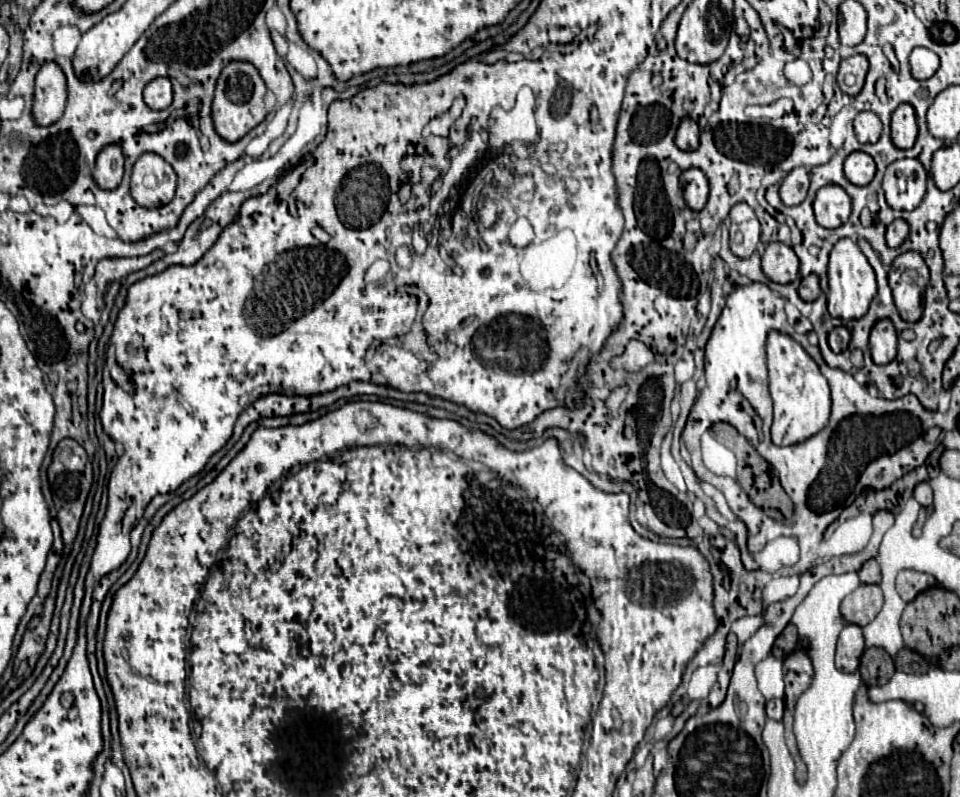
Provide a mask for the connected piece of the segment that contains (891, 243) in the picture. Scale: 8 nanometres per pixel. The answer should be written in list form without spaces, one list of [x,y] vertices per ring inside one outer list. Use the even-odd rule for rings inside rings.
[[[896,219],[894,223],[890,223],[888,229],[886,229],[886,243],[888,243],[888,247],[900,247],[902,241],[906,239],[908,231],[910,231],[910,225],[904,219]]]

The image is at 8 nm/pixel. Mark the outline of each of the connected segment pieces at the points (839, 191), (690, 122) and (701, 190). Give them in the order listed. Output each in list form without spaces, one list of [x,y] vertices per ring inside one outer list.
[[[826,185],[816,193],[814,199],[816,221],[826,229],[836,229],[848,221],[850,195],[838,185]]]
[[[684,117],[676,131],[676,145],[684,151],[692,151],[698,147],[698,123],[690,117]]]
[[[690,167],[680,175],[680,183],[684,189],[684,199],[690,209],[700,211],[708,201],[708,179],[698,167]]]

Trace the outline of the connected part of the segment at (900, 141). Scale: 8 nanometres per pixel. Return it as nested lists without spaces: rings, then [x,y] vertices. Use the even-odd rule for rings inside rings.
[[[902,103],[892,113],[892,141],[900,149],[910,149],[916,141],[918,125],[916,125],[916,111],[910,103]]]

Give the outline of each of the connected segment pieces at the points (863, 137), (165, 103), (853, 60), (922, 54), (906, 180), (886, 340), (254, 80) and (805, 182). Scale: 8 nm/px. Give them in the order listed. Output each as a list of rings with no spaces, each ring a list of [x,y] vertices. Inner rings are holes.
[[[862,111],[854,117],[854,131],[860,143],[876,143],[882,135],[882,121],[872,111]]]
[[[156,77],[144,89],[144,101],[150,109],[166,109],[172,103],[172,83],[168,77]]]
[[[852,55],[848,59],[842,59],[840,71],[838,71],[838,85],[848,95],[858,95],[862,91],[868,71],[868,59],[864,55]]]
[[[916,47],[910,55],[910,69],[916,79],[928,79],[932,77],[940,67],[940,59],[934,51],[926,47]]]
[[[918,159],[894,161],[884,175],[882,187],[892,209],[912,211],[926,193],[926,169]]]
[[[880,319],[870,331],[870,353],[874,363],[890,363],[897,354],[898,334],[890,319]]]
[[[230,61],[222,69],[218,83],[216,83],[216,95],[212,103],[212,119],[214,119],[216,131],[226,141],[238,141],[240,137],[244,137],[250,129],[262,123],[268,113],[264,105],[264,95],[266,95],[266,85],[258,69],[246,61]]]
[[[796,167],[794,171],[790,171],[782,185],[780,185],[780,199],[784,201],[784,205],[798,205],[804,201],[806,193],[808,193],[808,185],[810,185],[810,173],[806,167]]]

